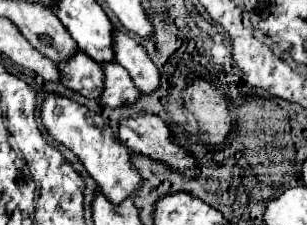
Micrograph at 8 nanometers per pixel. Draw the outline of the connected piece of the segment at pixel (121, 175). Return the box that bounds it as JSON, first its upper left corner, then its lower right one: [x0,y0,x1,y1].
[41,94,141,204]

